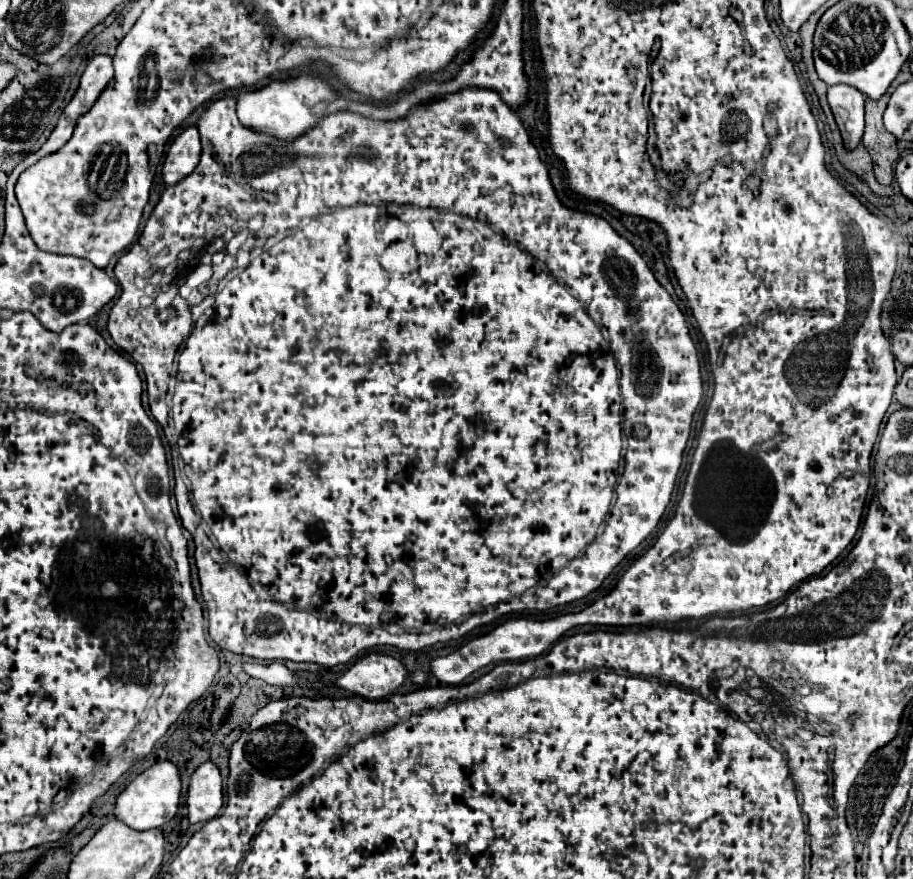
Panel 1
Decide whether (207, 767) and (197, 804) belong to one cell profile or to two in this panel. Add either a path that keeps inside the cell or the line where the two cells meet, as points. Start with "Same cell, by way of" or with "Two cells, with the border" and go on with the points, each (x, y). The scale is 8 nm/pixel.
Same cell, by way of (196, 785)

